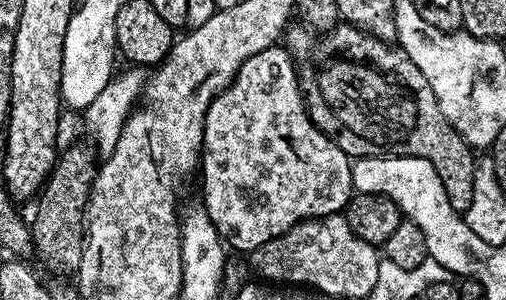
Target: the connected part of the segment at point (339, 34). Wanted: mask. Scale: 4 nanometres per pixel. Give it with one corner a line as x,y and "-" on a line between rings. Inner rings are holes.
338,23
336,28
313,39
317,40
299,41
297,49
291,52
297,83
305,97
305,111
313,125
350,158
382,154
427,158
427,162
435,166
443,190
447,190
447,202
451,202
454,212
465,213
475,194
475,152
453,128
443,110
439,110
435,90
431,90
431,82
423,78
423,70
419,70
419,66
415,66
400,47
375,38
354,24

